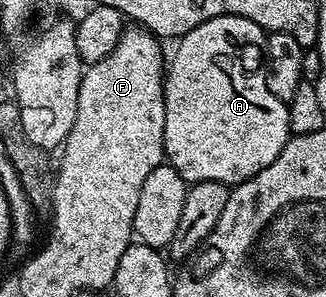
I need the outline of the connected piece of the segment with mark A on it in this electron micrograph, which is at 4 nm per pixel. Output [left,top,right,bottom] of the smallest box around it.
[163,16,291,186]

